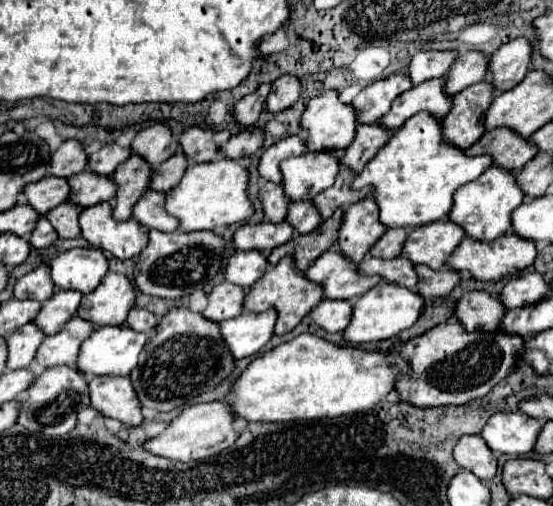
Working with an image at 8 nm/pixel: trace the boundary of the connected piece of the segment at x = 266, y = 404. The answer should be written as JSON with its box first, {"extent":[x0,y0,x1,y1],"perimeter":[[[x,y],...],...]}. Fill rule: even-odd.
{"extent":[233,333,411,421],"perimeter":[[[301,333],[289,343],[253,359],[233,385],[233,411],[247,421],[295,421],[341,417],[375,411],[397,387],[401,377],[411,377],[411,365],[391,351],[365,351],[337,345],[323,337]]]}

